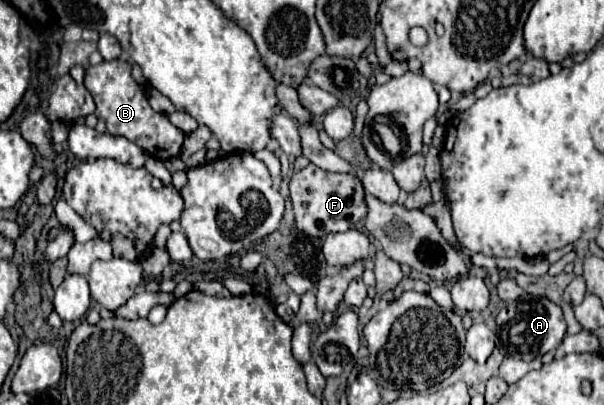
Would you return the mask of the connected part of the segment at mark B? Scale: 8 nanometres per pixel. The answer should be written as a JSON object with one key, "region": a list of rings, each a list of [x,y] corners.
{"region":[[[103,60],[97,66],[89,66],[85,70],[85,88],[95,100],[95,116],[105,120],[107,132],[111,136],[125,136],[129,142],[137,144],[157,160],[169,160],[181,154],[185,134],[177,126],[173,126],[167,116],[155,112],[149,106],[143,88],[131,76],[131,64],[127,60]]]}

